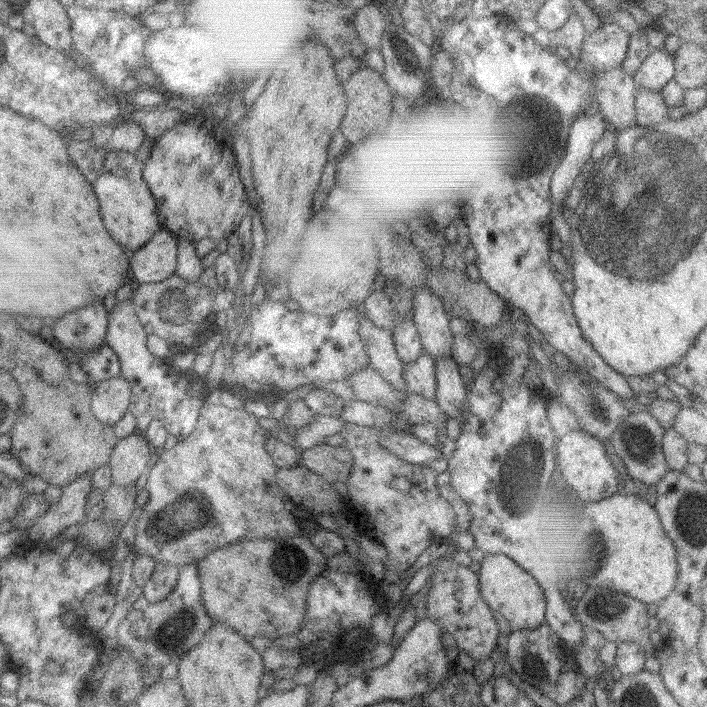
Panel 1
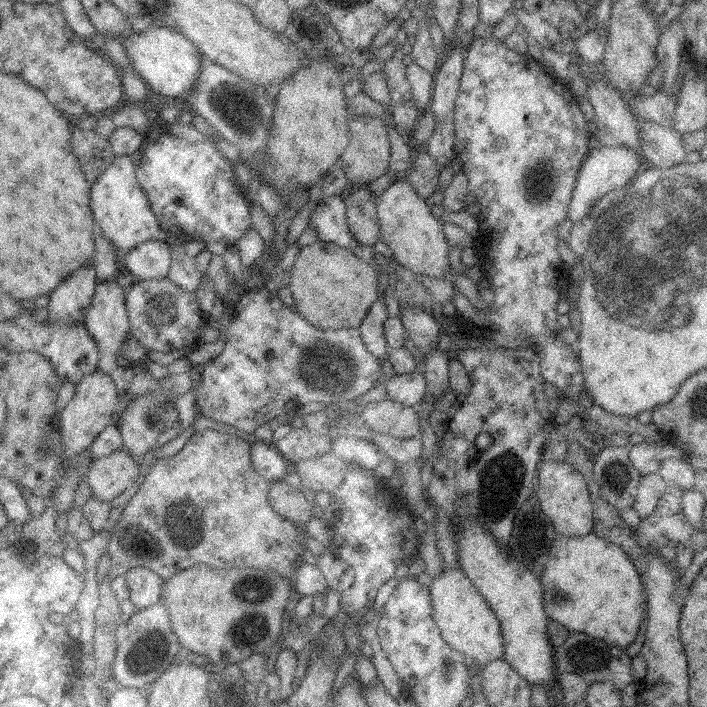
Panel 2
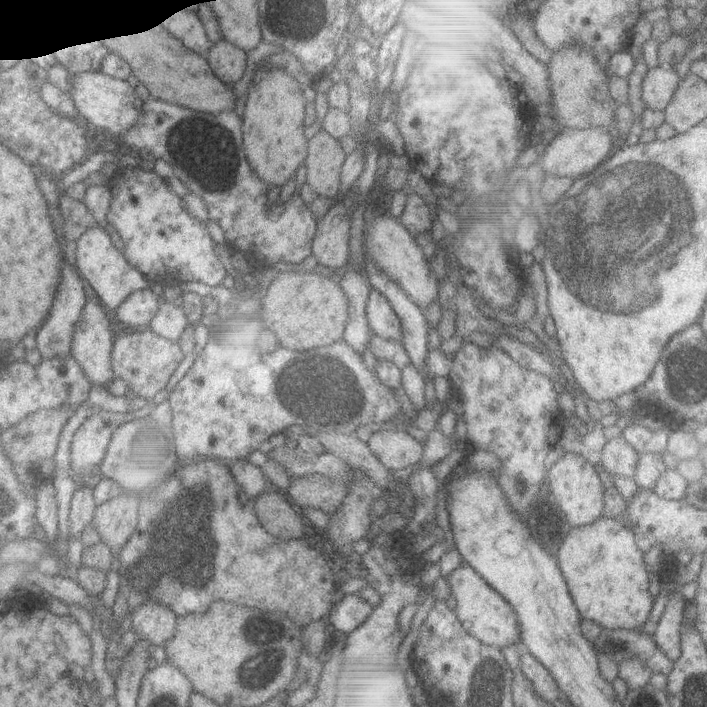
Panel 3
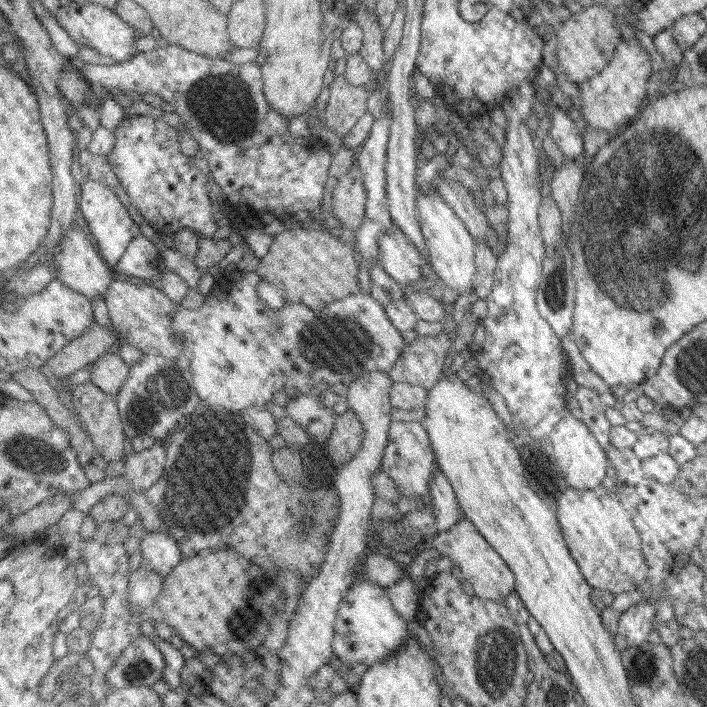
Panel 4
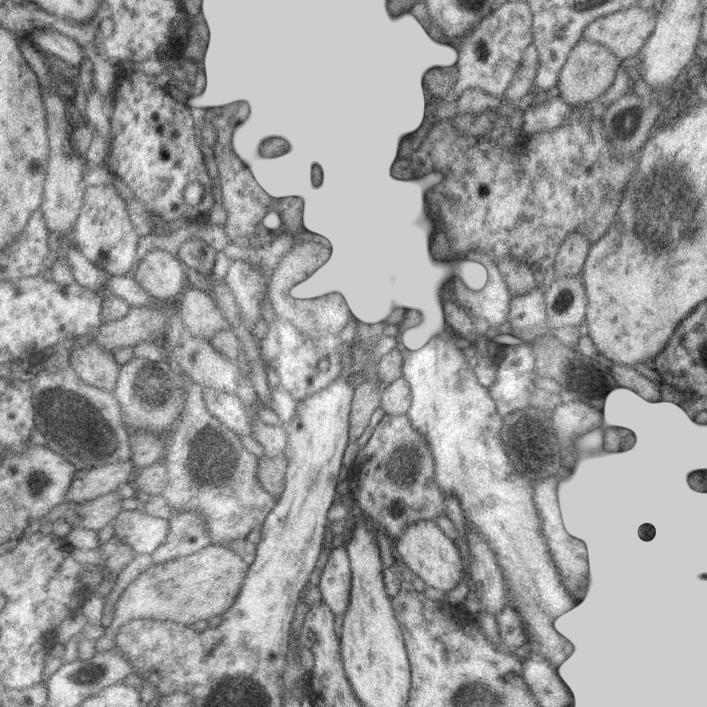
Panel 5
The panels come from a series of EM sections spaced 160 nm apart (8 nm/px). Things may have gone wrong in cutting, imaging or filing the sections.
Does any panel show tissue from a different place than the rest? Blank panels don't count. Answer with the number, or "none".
none

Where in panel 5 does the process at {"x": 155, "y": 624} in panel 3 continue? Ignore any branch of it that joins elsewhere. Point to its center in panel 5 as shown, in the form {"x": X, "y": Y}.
{"x": 144, "y": 532}

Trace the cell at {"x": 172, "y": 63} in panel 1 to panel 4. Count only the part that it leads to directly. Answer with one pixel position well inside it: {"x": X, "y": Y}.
{"x": 96, "y": 27}

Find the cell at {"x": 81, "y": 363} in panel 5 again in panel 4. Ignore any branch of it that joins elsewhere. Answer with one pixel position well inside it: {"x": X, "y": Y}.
{"x": 106, "y": 374}

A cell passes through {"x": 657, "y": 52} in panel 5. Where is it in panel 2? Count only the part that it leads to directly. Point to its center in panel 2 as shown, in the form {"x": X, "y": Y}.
{"x": 604, "y": 169}

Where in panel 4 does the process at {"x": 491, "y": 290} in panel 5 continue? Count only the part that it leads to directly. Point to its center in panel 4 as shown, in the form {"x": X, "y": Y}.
{"x": 450, "y": 243}

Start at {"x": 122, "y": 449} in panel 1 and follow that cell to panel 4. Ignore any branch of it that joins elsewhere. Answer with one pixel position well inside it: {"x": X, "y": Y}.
{"x": 142, "y": 469}

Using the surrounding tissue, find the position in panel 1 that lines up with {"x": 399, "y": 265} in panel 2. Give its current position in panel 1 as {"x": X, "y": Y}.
{"x": 392, "y": 231}

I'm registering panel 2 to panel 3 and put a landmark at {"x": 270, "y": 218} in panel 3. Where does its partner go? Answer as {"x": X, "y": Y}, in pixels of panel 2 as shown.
{"x": 300, "y": 187}

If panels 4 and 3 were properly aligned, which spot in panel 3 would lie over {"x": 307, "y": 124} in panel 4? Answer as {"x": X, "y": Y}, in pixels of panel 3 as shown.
{"x": 291, "y": 174}

